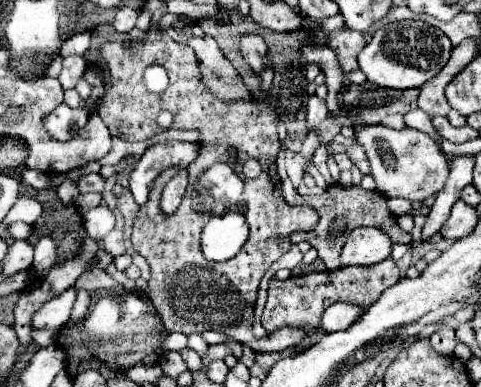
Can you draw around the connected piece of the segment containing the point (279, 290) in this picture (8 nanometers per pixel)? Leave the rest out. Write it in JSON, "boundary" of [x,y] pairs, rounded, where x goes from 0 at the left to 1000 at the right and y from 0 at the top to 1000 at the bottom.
{"boundary":[[[815,669],[790,674],[765,690],[711,690],[699,700],[640,705],[628,716],[603,716],[595,726],[565,721],[557,742],[557,778],[545,809],[545,840],[557,860],[599,840],[599,845],[661,845],[665,814],[690,783],[715,778],[748,793],[765,793],[786,773],[786,762],[832,726],[832,700]]]}

